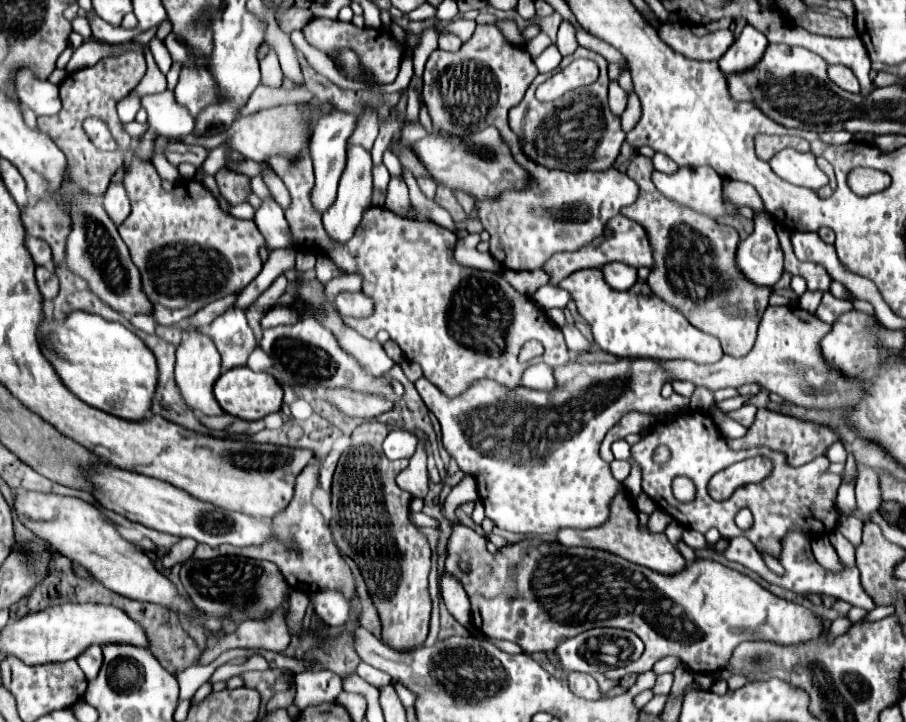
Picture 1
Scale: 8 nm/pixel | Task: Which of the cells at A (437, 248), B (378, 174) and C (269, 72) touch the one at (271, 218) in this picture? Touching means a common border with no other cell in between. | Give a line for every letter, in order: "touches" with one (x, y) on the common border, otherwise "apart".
A: touches (289, 227)
B: apart
C: apart

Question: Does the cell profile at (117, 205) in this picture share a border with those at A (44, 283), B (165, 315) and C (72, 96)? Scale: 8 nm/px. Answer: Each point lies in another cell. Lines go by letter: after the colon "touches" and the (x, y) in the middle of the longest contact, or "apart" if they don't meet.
A: apart
B: touches (129, 201)
C: touches (106, 187)

